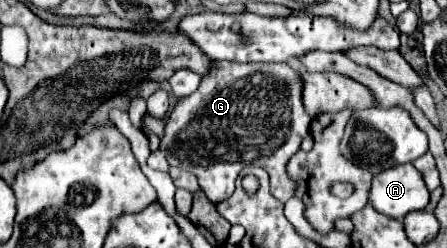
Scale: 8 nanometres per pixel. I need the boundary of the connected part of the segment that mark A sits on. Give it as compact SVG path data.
M399 164L379 172L369 190L369 202L381 214L403 220L413 210L423 210L429 204L429 190L423 174L413 164Z

